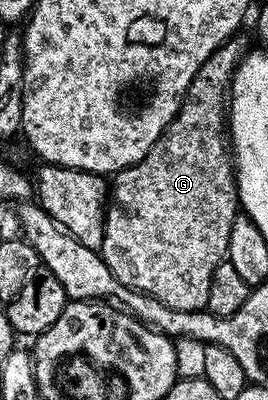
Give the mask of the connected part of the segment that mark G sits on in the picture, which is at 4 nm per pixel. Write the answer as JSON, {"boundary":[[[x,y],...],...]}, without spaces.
{"boundary":[[[237,34],[224,41],[224,45],[194,74],[188,87],[186,102],[180,105],[178,114],[166,126],[166,130],[154,142],[152,149],[136,164],[115,173],[110,184],[110,199],[104,218],[104,241],[98,250],[106,266],[118,278],[118,282],[137,293],[145,292],[158,304],[174,310],[198,312],[208,307],[210,278],[214,270],[225,260],[230,242],[230,226],[238,214],[236,195],[236,169],[230,155],[230,144],[223,135],[216,136],[216,124],[212,121],[212,108],[208,103],[227,101],[232,87],[232,76],[250,45],[244,34]]]}

